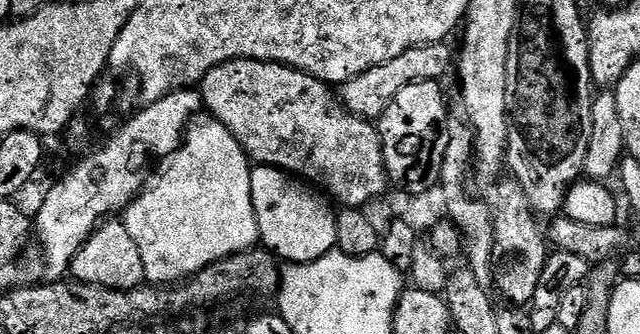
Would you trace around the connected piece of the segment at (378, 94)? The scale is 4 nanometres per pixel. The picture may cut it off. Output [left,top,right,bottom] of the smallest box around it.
[337,42,453,121]

